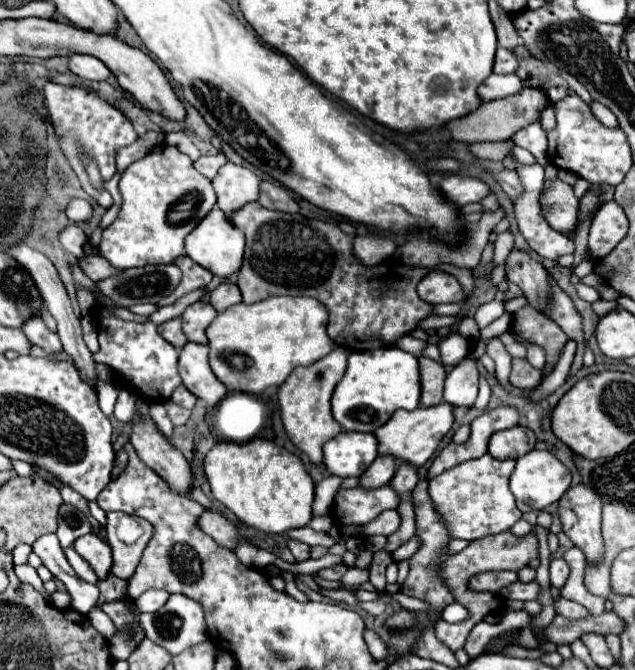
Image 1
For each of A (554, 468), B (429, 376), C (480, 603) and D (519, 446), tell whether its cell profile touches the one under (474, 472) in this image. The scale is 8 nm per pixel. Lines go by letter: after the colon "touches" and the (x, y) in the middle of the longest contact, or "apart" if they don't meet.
A: touches (511, 491)
B: apart
C: touches (489, 535)
D: touches (498, 458)

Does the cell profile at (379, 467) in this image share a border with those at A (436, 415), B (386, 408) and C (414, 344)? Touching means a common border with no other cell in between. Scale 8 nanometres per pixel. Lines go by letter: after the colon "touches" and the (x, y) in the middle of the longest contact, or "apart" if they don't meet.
A: touches (388, 455)
B: apart
C: apart

